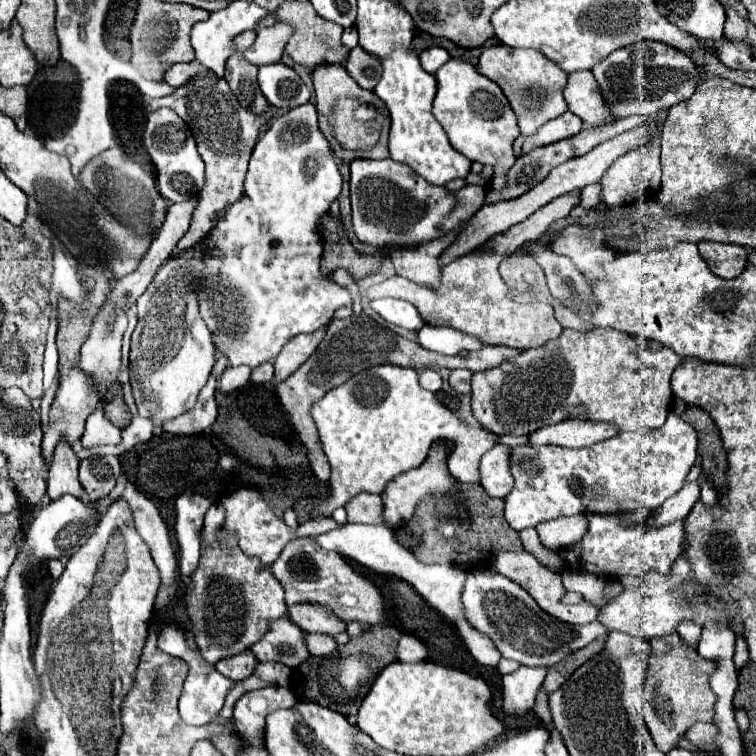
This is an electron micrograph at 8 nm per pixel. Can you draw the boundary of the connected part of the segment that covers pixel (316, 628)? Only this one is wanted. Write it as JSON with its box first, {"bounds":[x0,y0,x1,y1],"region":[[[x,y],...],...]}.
{"bounds":[288,603,346,637],"region":[[[296,603],[288,607],[288,617],[292,623],[296,623],[302,631],[308,633],[324,633],[334,637],[346,629],[346,623],[342,623],[342,619],[330,613],[326,605]]]}

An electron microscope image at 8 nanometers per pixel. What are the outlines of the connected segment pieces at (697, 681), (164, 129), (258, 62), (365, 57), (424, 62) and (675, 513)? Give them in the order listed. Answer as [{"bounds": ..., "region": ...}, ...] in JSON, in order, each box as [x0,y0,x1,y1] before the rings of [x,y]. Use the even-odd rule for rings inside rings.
[{"bounds":[644,633,716,753],"region":[[[678,633],[656,637],[652,643],[652,655],[648,661],[648,677],[644,695],[650,703],[650,709],[646,713],[646,723],[652,733],[652,739],[656,747],[664,753],[674,749],[694,723],[712,723],[714,719],[714,705],[716,695],[708,683],[710,675],[716,669],[714,661],[702,659],[696,649],[686,647]]]},{"bounds":[144,109,204,203],"region":[[[156,109],[148,115],[148,131],[144,131],[144,145],[156,167],[156,183],[164,199],[178,203],[200,193],[204,185],[204,161],[198,155],[190,127],[176,115],[176,111]]]},{"bounds":[244,23,292,67],"region":[[[274,23],[272,27],[262,29],[258,33],[258,41],[254,41],[254,45],[248,51],[244,51],[246,63],[252,63],[256,67],[278,63],[290,33],[292,29],[286,23]]]},{"bounds":[346,47,382,91],"region":[[[354,47],[350,51],[350,57],[346,61],[346,71],[350,73],[350,77],[362,87],[372,91],[382,75],[382,65],[376,57],[372,57],[370,53],[366,53],[362,47]]]},{"bounds":[420,47,450,73],"region":[[[430,47],[420,53],[420,65],[428,73],[436,73],[448,59],[450,59],[450,55],[442,47]]]},{"bounds":[646,481,700,527],"region":[[[698,481],[686,483],[674,497],[666,499],[666,503],[662,503],[662,507],[654,509],[648,515],[646,523],[648,525],[656,525],[656,527],[664,527],[666,523],[674,523],[678,519],[686,519],[686,515],[690,513],[690,509],[698,501],[698,497],[700,497]]]}]

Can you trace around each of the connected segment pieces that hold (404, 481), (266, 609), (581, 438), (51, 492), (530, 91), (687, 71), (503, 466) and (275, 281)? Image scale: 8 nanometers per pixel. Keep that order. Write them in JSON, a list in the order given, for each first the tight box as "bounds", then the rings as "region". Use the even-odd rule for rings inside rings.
[{"bounds":[382,445,456,527],"region":[[[432,445],[428,459],[420,467],[410,469],[408,473],[402,473],[394,481],[388,483],[388,487],[386,487],[384,495],[382,495],[382,501],[384,501],[384,517],[386,517],[388,523],[392,523],[394,527],[398,527],[398,525],[406,523],[412,517],[418,501],[424,495],[430,493],[430,495],[448,497],[446,493],[450,493],[454,487],[456,487],[456,479],[448,473],[448,467],[446,467],[446,449],[444,447],[438,447],[438,445]]]},{"bounds":[184,535,286,665],"region":[[[218,535],[212,547],[202,545],[200,565],[190,577],[184,597],[200,655],[210,665],[246,651],[264,637],[268,631],[268,619],[272,621],[286,613],[284,591],[270,567],[260,569],[258,559],[252,559],[238,549],[240,547],[236,545],[234,535],[230,535],[226,541]]]},{"bounds":[530,419,618,449],"region":[[[568,419],[556,425],[546,425],[530,435],[532,445],[562,445],[570,449],[588,447],[618,435],[618,427],[612,423],[594,423],[590,419]]]},{"bounds":[48,441,84,501],"region":[[[66,441],[58,443],[48,473],[48,497],[52,501],[62,495],[74,495],[78,499],[84,495],[84,489],[78,481],[78,459]]]},{"bounds":[478,45,568,135],"region":[[[492,45],[482,51],[478,61],[478,73],[492,79],[508,97],[514,113],[518,115],[518,127],[524,135],[536,133],[540,125],[562,115],[568,107],[562,97],[568,75],[552,61],[548,61],[536,49],[516,49],[508,45]]]},{"bounds":[592,41,700,119],"region":[[[640,41],[624,49],[616,49],[604,61],[594,65],[592,73],[606,105],[610,107],[612,119],[638,113],[654,117],[656,111],[686,101],[700,83],[700,79],[696,79],[698,69],[694,67],[692,59],[682,51],[658,41]]]},{"bounds":[480,443,514,499],"region":[[[496,443],[480,459],[480,485],[484,487],[488,497],[504,499],[514,485],[514,479],[508,467],[508,453],[510,451],[506,445]]]},{"bounds":[198,103,352,369],"region":[[[312,103],[284,113],[258,139],[244,187],[246,195],[228,207],[226,215],[208,235],[208,245],[216,247],[222,257],[206,255],[206,271],[200,279],[198,301],[200,315],[210,331],[216,333],[218,351],[228,357],[230,365],[248,365],[254,369],[262,363],[274,361],[292,337],[314,333],[332,319],[334,311],[340,307],[352,307],[352,295],[320,273],[322,237],[318,235],[316,223],[340,195],[342,177],[332,159],[330,145],[318,129],[318,115]]]}]

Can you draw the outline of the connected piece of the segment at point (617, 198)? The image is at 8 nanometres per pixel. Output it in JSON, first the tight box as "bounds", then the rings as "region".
{"bounds":[598,147,662,205],"region":[[[638,147],[622,157],[618,157],[608,171],[602,175],[602,179],[598,181],[602,187],[602,201],[606,205],[632,205],[632,203],[644,203],[654,199],[654,195],[660,189],[660,175],[662,175],[662,167],[660,167],[660,147]]]}

